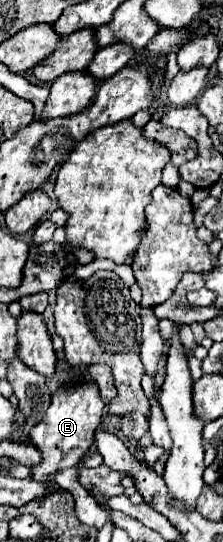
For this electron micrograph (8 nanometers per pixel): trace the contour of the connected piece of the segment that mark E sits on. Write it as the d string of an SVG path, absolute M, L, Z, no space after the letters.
M91 379L79 381L77 385L73 385L69 389L57 389L53 393L51 405L45 411L43 419L37 423L37 427L33 427L29 431L29 435L33 439L33 447L43 455L41 465L33 467L33 479L37 479L45 485L51 485L53 473L79 465L81 457L85 457L85 451L93 443L95 429L99 427L101 417L103 417L103 407L105 407L105 401L99 395L97 383L93 383Z

